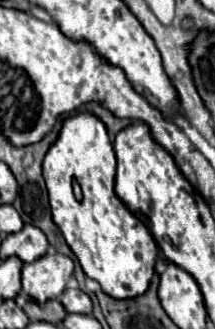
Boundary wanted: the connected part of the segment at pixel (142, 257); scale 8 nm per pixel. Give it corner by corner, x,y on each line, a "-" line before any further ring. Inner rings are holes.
79,113
79,117
71,117
63,121
57,141
49,147
43,159
43,177
45,177
45,185
49,193
53,221
61,229
71,251
77,255
85,275
95,279
107,295
115,299
127,299
127,297
135,297
147,291
149,281
153,277
153,265
155,265
159,249
153,235
147,231
147,227
135,215
131,215
129,209
115,197
115,191
113,191
115,165
117,165
115,151
113,151
105,123
93,113
-
77,121
79,121
79,133
69,133
77,125
-
73,177
81,185
81,195
83,195
81,201
77,201
73,195
73,187
71,187

